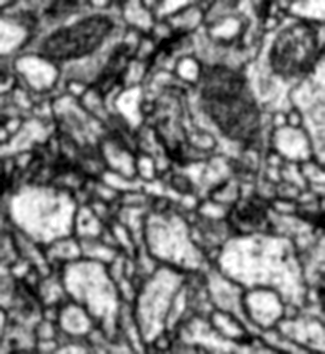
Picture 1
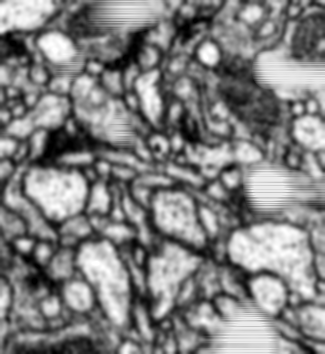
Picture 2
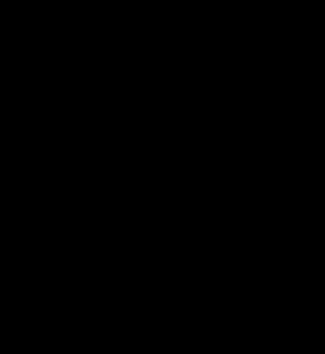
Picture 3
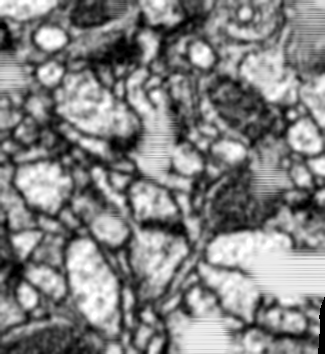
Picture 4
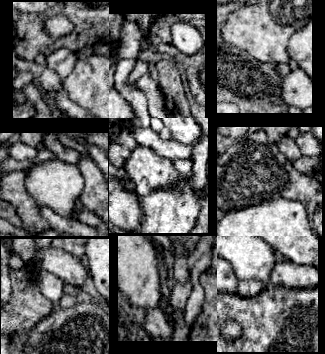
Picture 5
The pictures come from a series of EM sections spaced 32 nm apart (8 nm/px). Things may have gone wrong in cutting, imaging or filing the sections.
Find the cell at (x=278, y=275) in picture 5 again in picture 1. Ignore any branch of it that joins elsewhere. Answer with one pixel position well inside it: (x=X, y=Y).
(x=310, y=333)

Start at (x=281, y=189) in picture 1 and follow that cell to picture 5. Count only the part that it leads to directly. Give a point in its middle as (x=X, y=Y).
(x=288, y=146)

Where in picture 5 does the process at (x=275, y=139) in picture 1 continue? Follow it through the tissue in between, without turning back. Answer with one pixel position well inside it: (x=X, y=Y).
(x=298, y=90)

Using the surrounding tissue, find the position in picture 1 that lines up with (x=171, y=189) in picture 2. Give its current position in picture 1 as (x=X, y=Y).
(x=159, y=206)

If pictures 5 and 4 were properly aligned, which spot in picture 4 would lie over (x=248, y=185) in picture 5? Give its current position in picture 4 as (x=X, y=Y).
(x=239, y=210)

